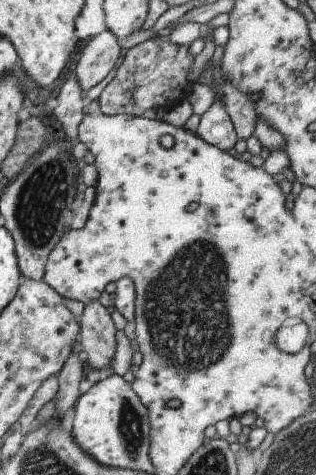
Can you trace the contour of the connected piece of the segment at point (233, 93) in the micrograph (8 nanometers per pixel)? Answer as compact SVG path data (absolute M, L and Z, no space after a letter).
M230 83L221 86L226 114L231 120L237 140L246 140L253 133L255 125L254 97L240 92Z

